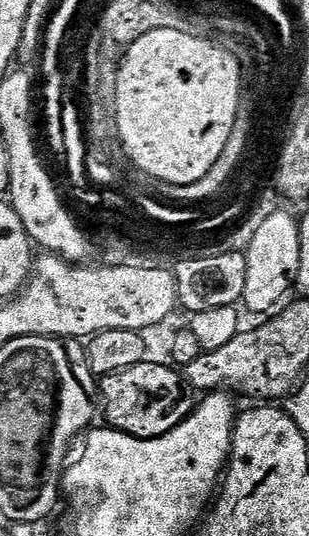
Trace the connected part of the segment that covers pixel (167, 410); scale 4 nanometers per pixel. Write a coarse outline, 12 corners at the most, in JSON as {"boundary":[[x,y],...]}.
{"boundary":[[143,360],[99,381],[99,405],[129,437],[187,416],[183,377]]}

